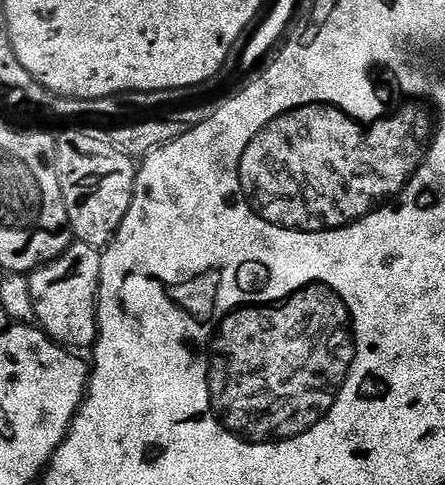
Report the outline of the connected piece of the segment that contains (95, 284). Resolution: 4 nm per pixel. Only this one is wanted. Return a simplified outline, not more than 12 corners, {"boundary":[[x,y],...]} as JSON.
{"boundary":[[72,242],[29,276],[34,323],[68,350],[97,339],[103,252]]}

